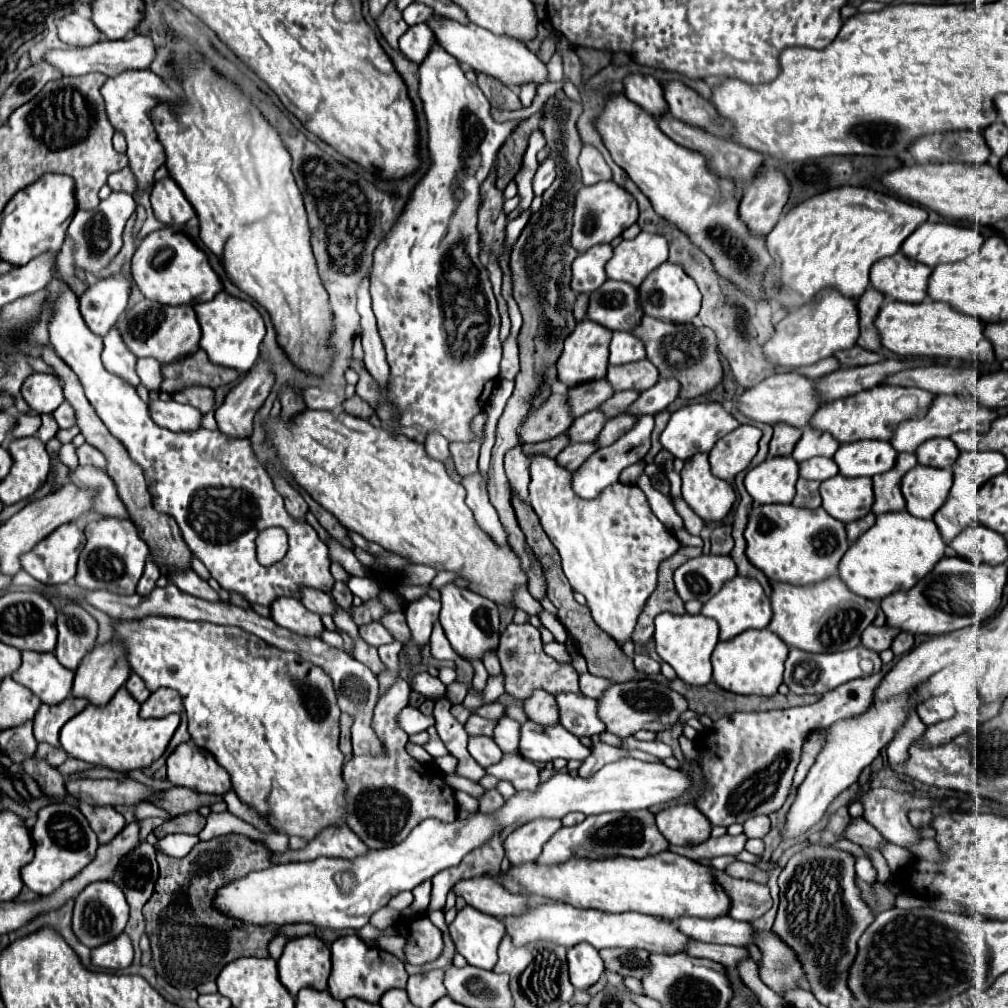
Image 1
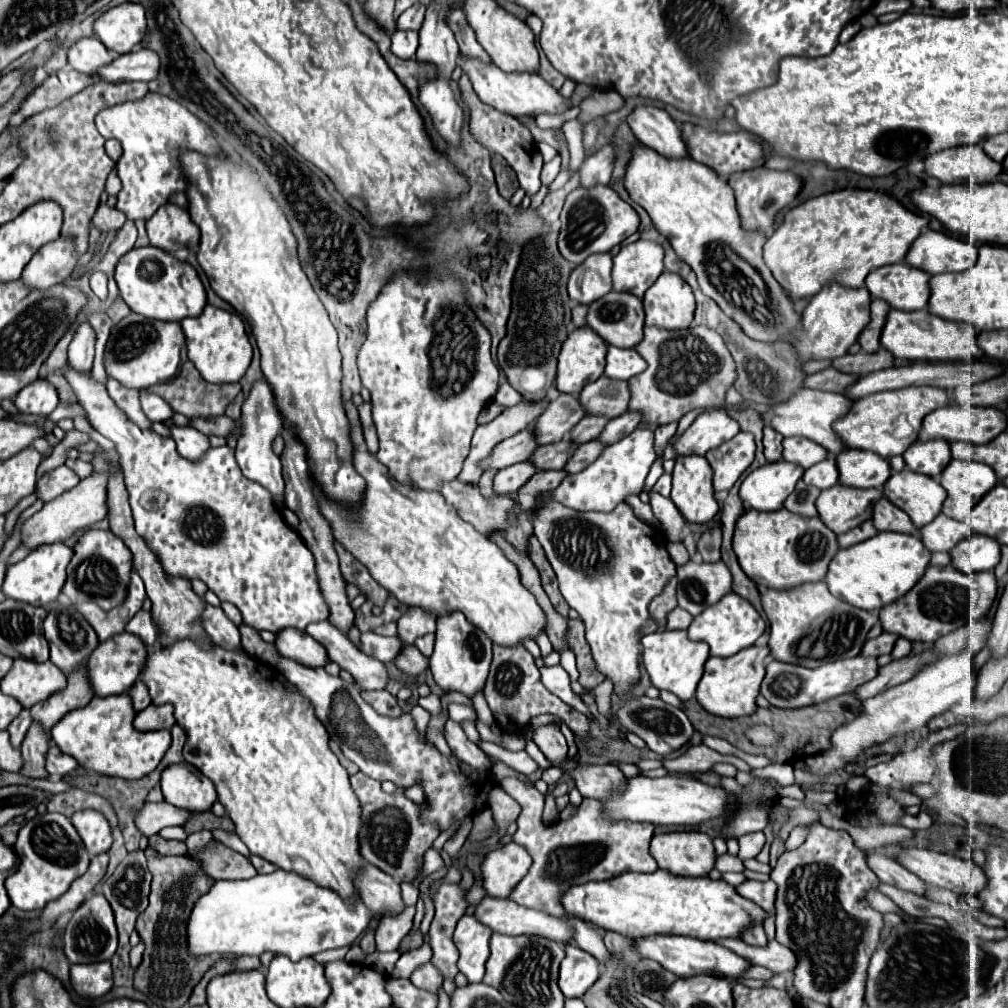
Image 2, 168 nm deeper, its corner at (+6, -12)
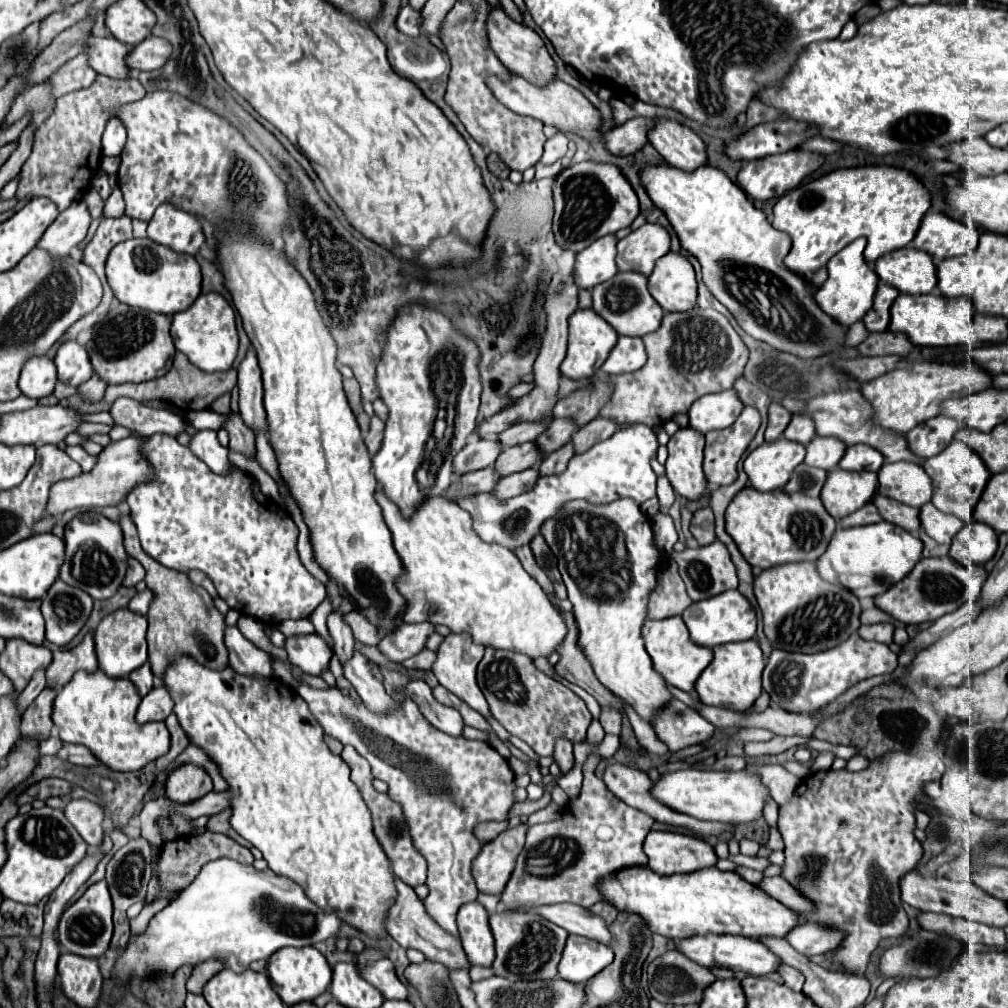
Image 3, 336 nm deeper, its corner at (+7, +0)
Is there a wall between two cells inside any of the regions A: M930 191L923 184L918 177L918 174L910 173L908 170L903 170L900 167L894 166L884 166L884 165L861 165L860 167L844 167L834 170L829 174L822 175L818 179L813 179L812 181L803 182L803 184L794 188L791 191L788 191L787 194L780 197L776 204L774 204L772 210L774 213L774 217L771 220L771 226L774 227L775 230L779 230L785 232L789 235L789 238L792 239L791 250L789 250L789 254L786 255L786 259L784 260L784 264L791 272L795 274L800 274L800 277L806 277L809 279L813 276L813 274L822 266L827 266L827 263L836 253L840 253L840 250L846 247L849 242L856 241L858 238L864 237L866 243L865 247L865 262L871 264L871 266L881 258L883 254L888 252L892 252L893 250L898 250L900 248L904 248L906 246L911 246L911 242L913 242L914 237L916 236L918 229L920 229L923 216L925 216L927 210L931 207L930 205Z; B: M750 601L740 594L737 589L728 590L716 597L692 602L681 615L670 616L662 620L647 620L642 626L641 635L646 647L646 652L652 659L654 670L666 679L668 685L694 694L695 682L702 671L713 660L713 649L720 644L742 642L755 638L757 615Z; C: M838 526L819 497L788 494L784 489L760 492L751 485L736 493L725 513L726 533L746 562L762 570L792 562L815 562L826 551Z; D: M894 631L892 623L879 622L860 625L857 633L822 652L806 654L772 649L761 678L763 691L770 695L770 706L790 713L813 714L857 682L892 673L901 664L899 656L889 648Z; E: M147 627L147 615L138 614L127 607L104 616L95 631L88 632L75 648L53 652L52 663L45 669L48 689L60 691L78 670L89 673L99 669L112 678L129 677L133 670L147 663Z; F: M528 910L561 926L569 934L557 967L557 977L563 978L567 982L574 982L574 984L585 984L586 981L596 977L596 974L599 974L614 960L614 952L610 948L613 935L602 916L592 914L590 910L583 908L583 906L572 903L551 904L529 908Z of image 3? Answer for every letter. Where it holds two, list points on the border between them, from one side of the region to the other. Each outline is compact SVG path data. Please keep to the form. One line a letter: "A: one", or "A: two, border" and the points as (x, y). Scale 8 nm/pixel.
A: one
B: two, border (681, 615), (689, 637), (694, 642), (712, 649)
C: one
D: two, border (856, 633), (864, 639), (880, 641), (888, 645)
E: two, border (93, 632), (92, 637), (98, 668)
F: two, border (569, 935), (584, 935), (609, 944)

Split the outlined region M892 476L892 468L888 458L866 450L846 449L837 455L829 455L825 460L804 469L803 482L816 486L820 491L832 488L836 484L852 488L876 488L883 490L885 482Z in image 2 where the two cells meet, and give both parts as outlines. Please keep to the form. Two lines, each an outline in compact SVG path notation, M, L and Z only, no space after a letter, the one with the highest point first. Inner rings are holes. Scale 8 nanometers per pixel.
M846 449L834 455L839 474L838 484L852 488L883 490L892 476L888 458L866 450Z
M834 455L804 469L803 482L809 486L816 486L820 491L827 490L838 484L838 471Z

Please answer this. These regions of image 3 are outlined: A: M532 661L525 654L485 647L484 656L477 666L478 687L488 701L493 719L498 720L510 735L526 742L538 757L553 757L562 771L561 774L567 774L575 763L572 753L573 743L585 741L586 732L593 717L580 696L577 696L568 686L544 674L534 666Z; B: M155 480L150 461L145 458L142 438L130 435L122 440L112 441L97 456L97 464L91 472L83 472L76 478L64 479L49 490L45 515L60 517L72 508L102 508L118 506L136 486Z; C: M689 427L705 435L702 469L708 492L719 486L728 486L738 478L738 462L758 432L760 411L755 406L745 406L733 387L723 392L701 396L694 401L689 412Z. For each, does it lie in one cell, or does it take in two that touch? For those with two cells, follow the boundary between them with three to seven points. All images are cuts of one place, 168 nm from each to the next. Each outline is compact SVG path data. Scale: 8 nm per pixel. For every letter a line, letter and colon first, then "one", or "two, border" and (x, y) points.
A: two, border (572, 743), (565, 737), (561, 737), (554, 744), (553, 756)
B: one
C: two, border (745, 406), (730, 425), (708, 431), (704, 434)

